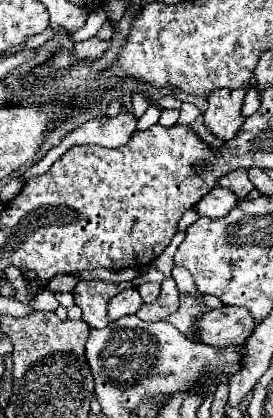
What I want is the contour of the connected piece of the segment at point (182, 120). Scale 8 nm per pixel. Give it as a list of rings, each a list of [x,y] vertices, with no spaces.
[[[183,103],[180,108],[178,124],[191,124],[200,114],[200,110],[191,103]]]

